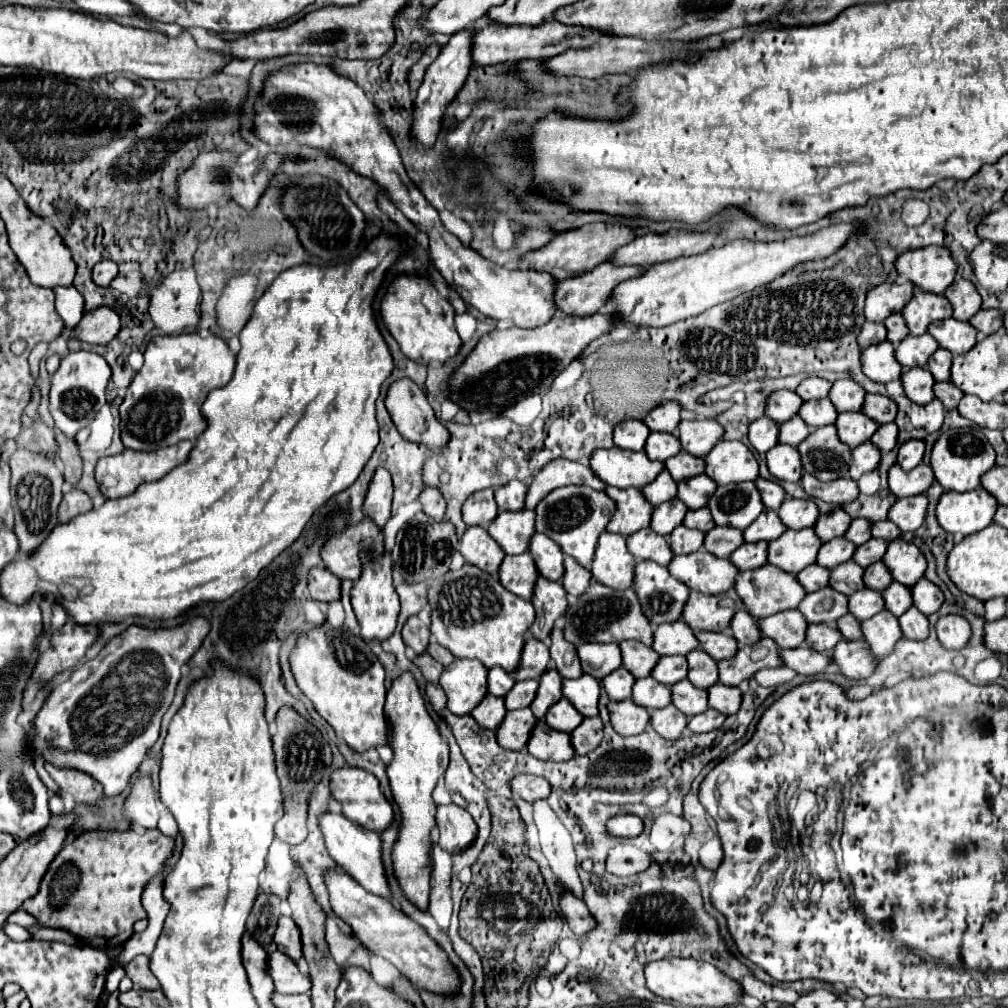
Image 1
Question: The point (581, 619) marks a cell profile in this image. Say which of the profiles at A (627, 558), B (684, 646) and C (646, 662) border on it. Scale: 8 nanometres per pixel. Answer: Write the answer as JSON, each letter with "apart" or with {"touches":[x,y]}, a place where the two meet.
{"A":{"touches":[610,586]},"B":{"touches":[652,637]},"C":{"touches":[636,641]}}

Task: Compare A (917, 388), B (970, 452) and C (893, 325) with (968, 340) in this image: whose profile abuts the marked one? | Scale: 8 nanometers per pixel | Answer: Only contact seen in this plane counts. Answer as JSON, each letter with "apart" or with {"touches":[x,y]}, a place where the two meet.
{"A":"apart","B":"apart","C":"apart"}

